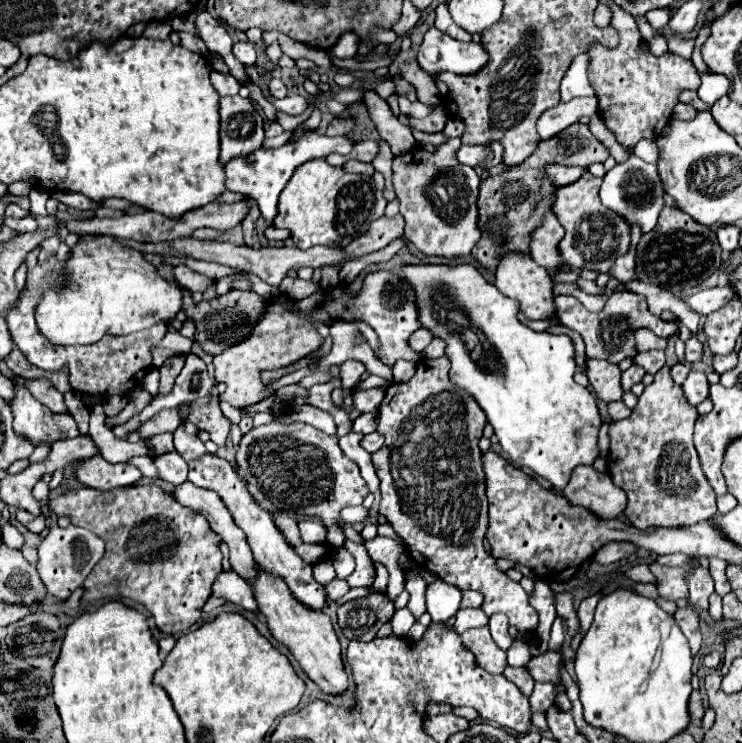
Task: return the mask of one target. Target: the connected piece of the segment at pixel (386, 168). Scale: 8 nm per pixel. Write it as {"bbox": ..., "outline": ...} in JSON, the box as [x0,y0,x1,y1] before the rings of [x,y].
{"bbox":[372,140,394,190],"outline":[[[385,140],[379,141],[380,151],[372,161],[374,169],[381,172],[385,178],[385,188],[393,190],[392,184],[392,162],[394,155],[389,144]]]}

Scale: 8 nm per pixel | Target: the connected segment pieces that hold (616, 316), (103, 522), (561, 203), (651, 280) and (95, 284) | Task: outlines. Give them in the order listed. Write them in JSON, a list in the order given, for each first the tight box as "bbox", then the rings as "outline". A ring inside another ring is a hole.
[{"bbox":[556,292,676,364],"outline":[[[634,292],[612,294],[602,312],[588,312],[580,302],[576,302],[574,296],[556,296],[556,308],[558,308],[560,322],[582,336],[582,340],[586,344],[586,358],[608,360],[612,364],[620,364],[624,358],[636,356],[634,332],[638,328],[648,328],[656,336],[662,336],[662,338],[670,338],[676,332],[674,322],[662,322],[658,316],[650,314],[646,298],[640,294],[634,294]]]},{"bbox":[50,484,222,634],"outline":[[[138,484],[130,488],[118,488],[114,492],[78,488],[58,496],[56,500],[50,500],[50,510],[58,518],[70,516],[70,522],[74,526],[88,528],[106,542],[104,558],[94,566],[94,570],[82,584],[84,602],[110,600],[116,596],[130,598],[142,604],[152,614],[156,628],[164,634],[184,634],[192,624],[200,620],[202,606],[212,594],[212,584],[222,572],[222,552],[218,548],[220,538],[214,530],[210,530],[202,514],[180,506],[172,494],[164,492],[156,484]]]},{"bbox":[554,172,630,272],"outline":[[[586,172],[578,182],[558,188],[554,214],[566,230],[566,236],[560,242],[560,252],[562,258],[568,262],[568,266],[608,272],[614,260],[628,252],[630,228],[624,222],[624,218],[620,218],[618,214],[600,204],[598,190],[600,190],[600,178]]]},{"bbox":[636,206,722,294],"outline":[[[664,206],[664,210],[662,210],[658,226],[650,234],[644,234],[640,238],[640,244],[636,248],[636,274],[638,274],[638,278],[642,282],[660,286],[660,288],[674,292],[674,294],[680,294],[684,288],[692,288],[692,286],[702,284],[706,278],[710,278],[720,268],[720,264],[722,264],[722,248],[716,240],[716,232],[704,224],[698,224],[694,218],[690,218],[682,210],[672,210],[668,206]]]},{"bbox":[34,236,182,346],"outline":[[[80,236],[66,262],[64,282],[42,294],[34,314],[40,334],[56,346],[94,344],[102,336],[126,336],[156,322],[170,324],[182,310],[182,288],[158,274],[142,252],[112,236]]]}]

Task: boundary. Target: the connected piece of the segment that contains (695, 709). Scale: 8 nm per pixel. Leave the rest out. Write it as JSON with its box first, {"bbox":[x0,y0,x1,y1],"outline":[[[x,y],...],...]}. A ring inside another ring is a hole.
{"bbox":[690,690,704,726],"outline":[[[694,690],[690,696],[690,714],[692,714],[692,722],[698,726],[704,716],[704,706],[702,706],[702,698],[698,690]]]}

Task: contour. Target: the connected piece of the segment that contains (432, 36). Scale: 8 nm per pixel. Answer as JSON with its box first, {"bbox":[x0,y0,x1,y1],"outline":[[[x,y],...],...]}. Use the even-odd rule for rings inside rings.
{"bbox":[418,28,488,74],"outline":[[[430,28],[418,50],[418,64],[428,74],[454,72],[476,74],[488,64],[488,52],[480,42],[458,42],[448,34]]]}

